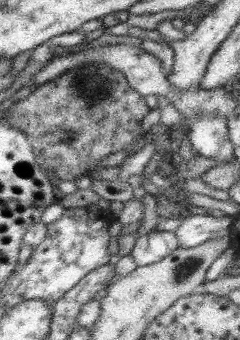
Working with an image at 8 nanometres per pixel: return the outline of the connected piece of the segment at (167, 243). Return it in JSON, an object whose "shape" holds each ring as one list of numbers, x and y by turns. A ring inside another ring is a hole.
{"shape":[[151,230,136,237,130,256,137,267,147,266,166,257,177,248,177,238,173,232]]}

